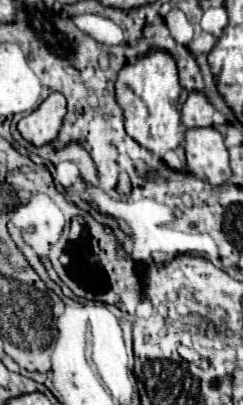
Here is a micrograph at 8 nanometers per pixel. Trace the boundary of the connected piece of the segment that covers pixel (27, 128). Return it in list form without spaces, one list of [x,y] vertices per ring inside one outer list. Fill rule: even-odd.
[[[54,92],[42,102],[36,111],[23,117],[17,123],[17,131],[21,133],[25,141],[33,143],[35,147],[53,143],[55,137],[59,135],[65,113],[67,113],[65,97],[59,92]]]

